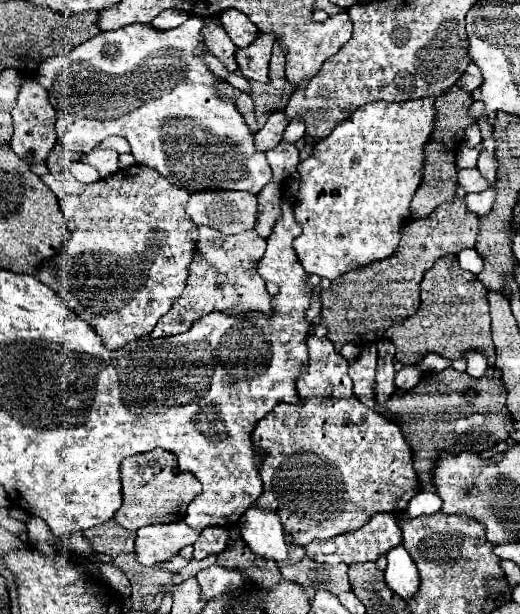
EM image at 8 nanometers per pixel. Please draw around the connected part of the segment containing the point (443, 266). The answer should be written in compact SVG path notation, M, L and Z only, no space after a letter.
M448 254L440 258L422 280L422 304L414 316L388 328L386 338L396 346L398 362L414 366L422 356L434 352L450 360L464 358L466 352L478 350L486 354L488 362L494 362L494 344L488 312L488 290L470 272L462 270L458 258Z

